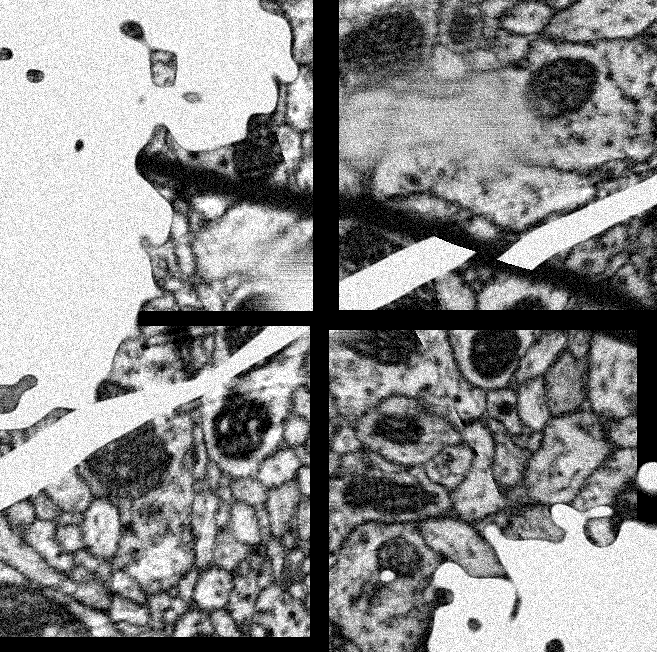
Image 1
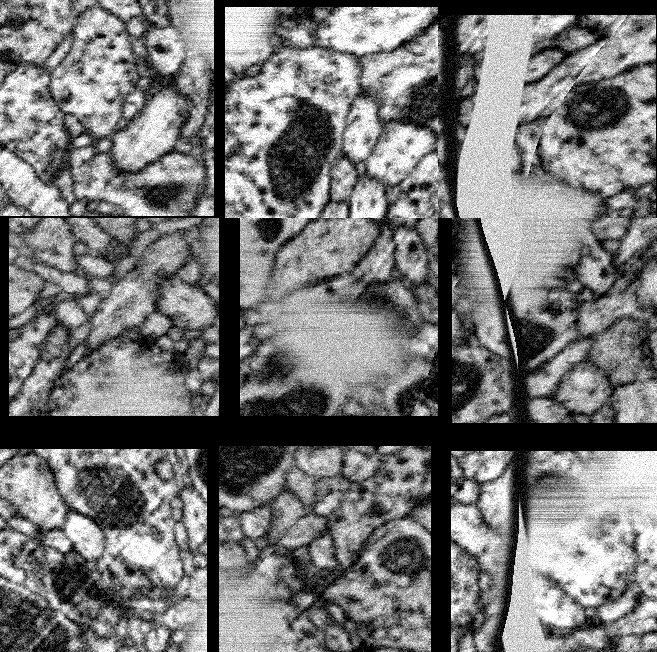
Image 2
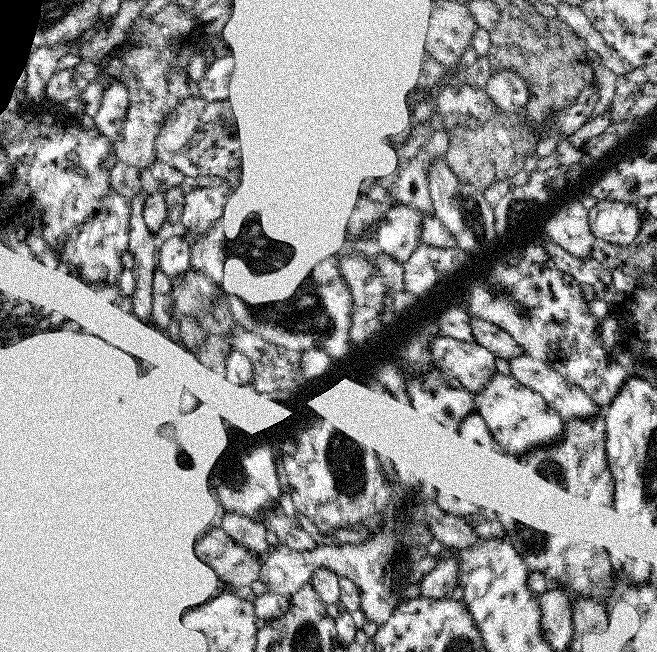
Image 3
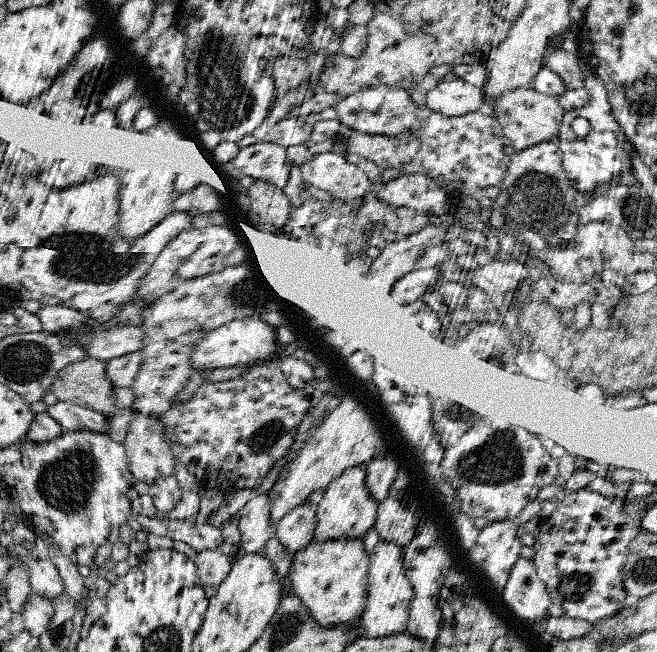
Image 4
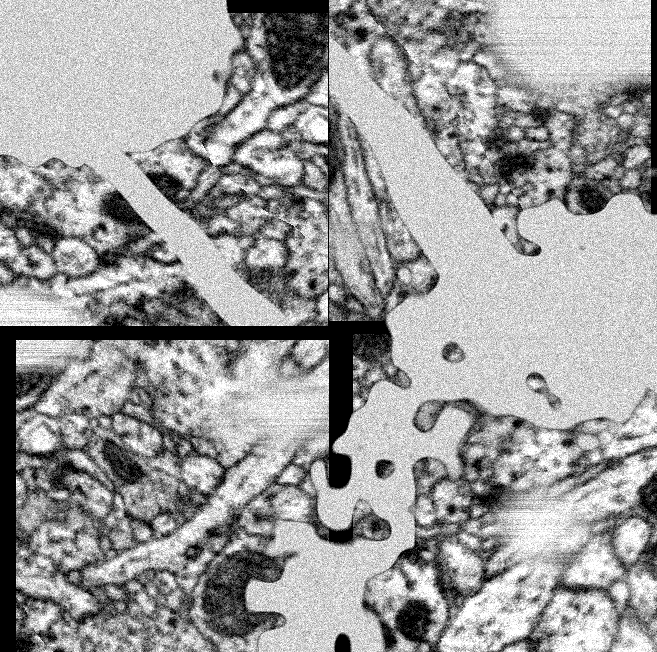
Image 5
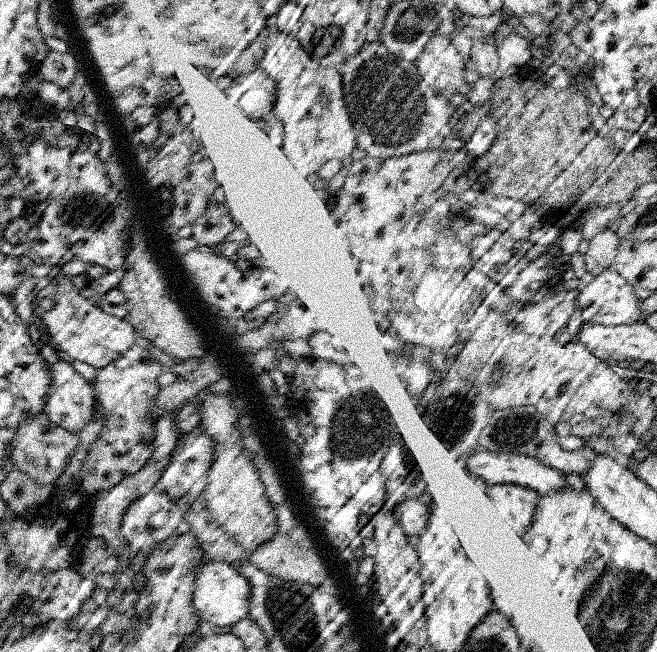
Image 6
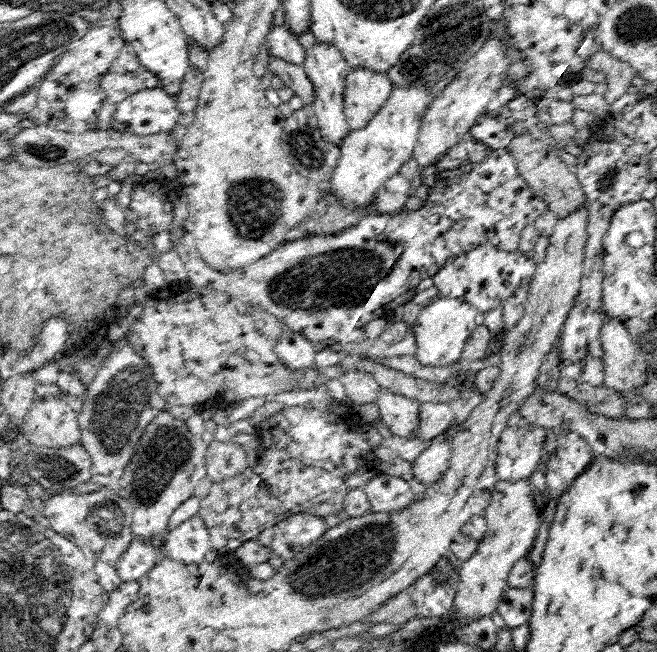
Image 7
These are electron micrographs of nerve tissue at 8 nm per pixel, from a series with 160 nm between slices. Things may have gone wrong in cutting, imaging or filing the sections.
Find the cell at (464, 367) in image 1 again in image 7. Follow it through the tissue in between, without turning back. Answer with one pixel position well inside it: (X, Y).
(443, 330)

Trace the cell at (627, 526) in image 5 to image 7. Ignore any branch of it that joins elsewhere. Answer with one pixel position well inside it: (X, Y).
(326, 67)

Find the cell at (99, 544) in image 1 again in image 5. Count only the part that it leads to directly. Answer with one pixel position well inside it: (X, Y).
(200, 473)

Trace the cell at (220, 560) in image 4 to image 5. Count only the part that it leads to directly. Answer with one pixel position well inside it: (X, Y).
(465, 569)

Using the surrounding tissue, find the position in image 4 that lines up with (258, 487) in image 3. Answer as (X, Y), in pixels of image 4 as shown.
(181, 372)

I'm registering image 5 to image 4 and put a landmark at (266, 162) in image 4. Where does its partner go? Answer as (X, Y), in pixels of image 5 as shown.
(49, 443)

